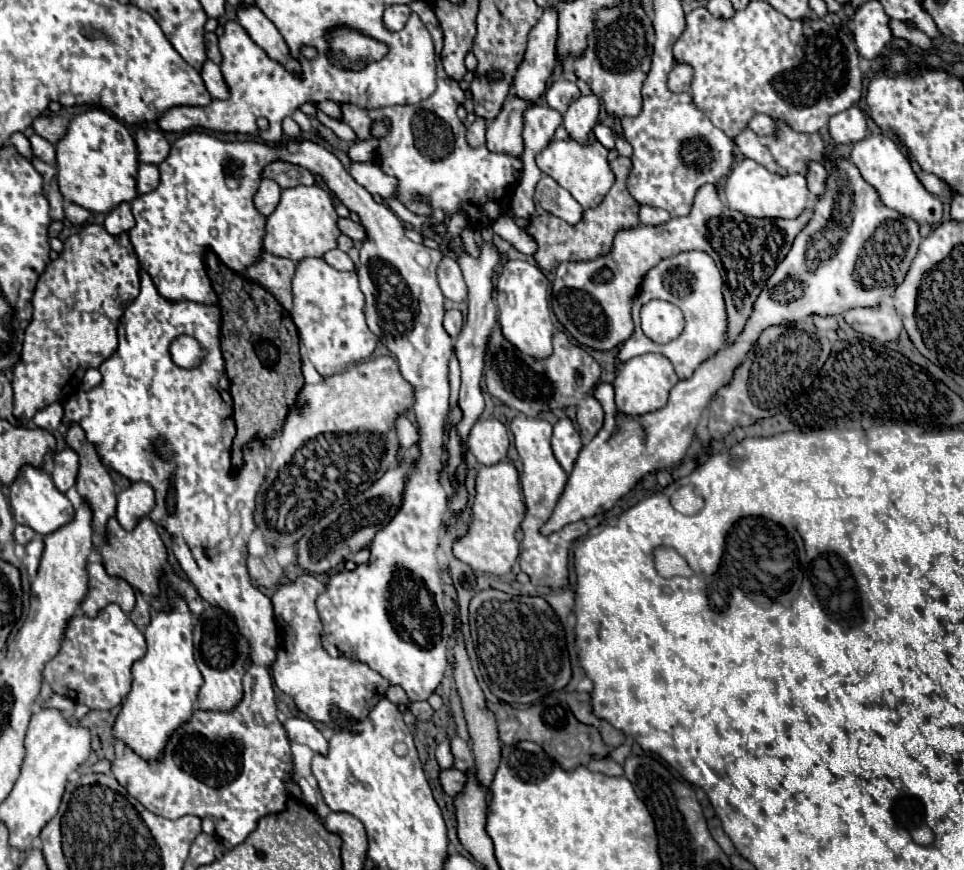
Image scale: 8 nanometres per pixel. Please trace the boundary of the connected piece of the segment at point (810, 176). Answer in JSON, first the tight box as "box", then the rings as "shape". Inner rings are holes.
{"box":[807,163,827,197],"shape":[[[811,163],[809,173],[807,173],[807,185],[813,197],[821,197],[825,193],[825,181],[827,181],[827,171],[821,163]]]}

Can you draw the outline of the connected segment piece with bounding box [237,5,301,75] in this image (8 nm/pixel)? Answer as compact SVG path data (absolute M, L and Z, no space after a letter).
M243 5L243 9L237 9L237 17L241 27L249 33L249 37L279 65L283 65L287 71L299 75L301 67L299 61L291 57L289 47L285 43L285 39L281 37L281 33L277 31L277 27L261 13L259 7L251 7L251 5Z

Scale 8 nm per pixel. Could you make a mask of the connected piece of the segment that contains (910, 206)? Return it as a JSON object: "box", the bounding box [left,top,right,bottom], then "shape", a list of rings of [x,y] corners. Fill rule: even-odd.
{"box":[851,135,943,225],"shape":[[[869,135],[863,141],[855,143],[853,151],[851,151],[851,163],[859,169],[861,177],[869,185],[873,185],[873,189],[879,193],[881,201],[889,209],[901,213],[903,217],[911,217],[919,225],[925,225],[925,223],[937,225],[941,221],[941,215],[943,215],[941,201],[921,185],[921,181],[917,179],[917,175],[911,169],[911,163],[909,163],[907,155],[889,137]]]}

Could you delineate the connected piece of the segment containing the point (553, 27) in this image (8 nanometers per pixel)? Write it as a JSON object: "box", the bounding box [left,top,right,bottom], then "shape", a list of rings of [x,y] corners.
{"box":[513,7,557,105],"shape":[[[547,7],[537,25],[529,31],[529,45],[521,65],[513,77],[515,97],[533,105],[545,93],[545,85],[555,67],[555,43],[557,43],[557,13]]]}

